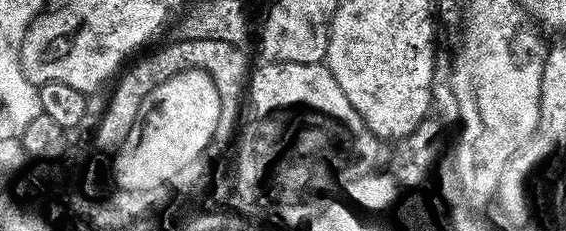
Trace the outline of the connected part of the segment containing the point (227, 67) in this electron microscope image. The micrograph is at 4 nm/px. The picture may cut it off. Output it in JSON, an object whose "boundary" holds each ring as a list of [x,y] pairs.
{"boundary":[[[181,38],[177,42],[178,43],[172,43],[160,48],[158,51],[148,56],[147,59],[144,59],[140,63],[136,64],[132,69],[130,67],[119,78],[110,100],[118,101],[118,109],[120,109],[122,89],[124,89],[124,103],[134,103],[134,113],[137,116],[138,111],[141,110],[142,103],[145,102],[146,97],[150,95],[150,92],[154,91],[154,88],[161,86],[162,83],[166,83],[167,79],[172,79],[174,75],[182,74],[186,72],[186,70],[205,70],[207,73],[210,73],[212,78],[214,78],[215,86],[218,87],[218,93],[220,95],[220,111],[216,132],[220,135],[232,132],[238,121],[238,111],[240,109],[239,95],[242,91],[242,83],[248,69],[248,59],[244,53],[245,50],[241,46],[216,39],[186,40]]]}

